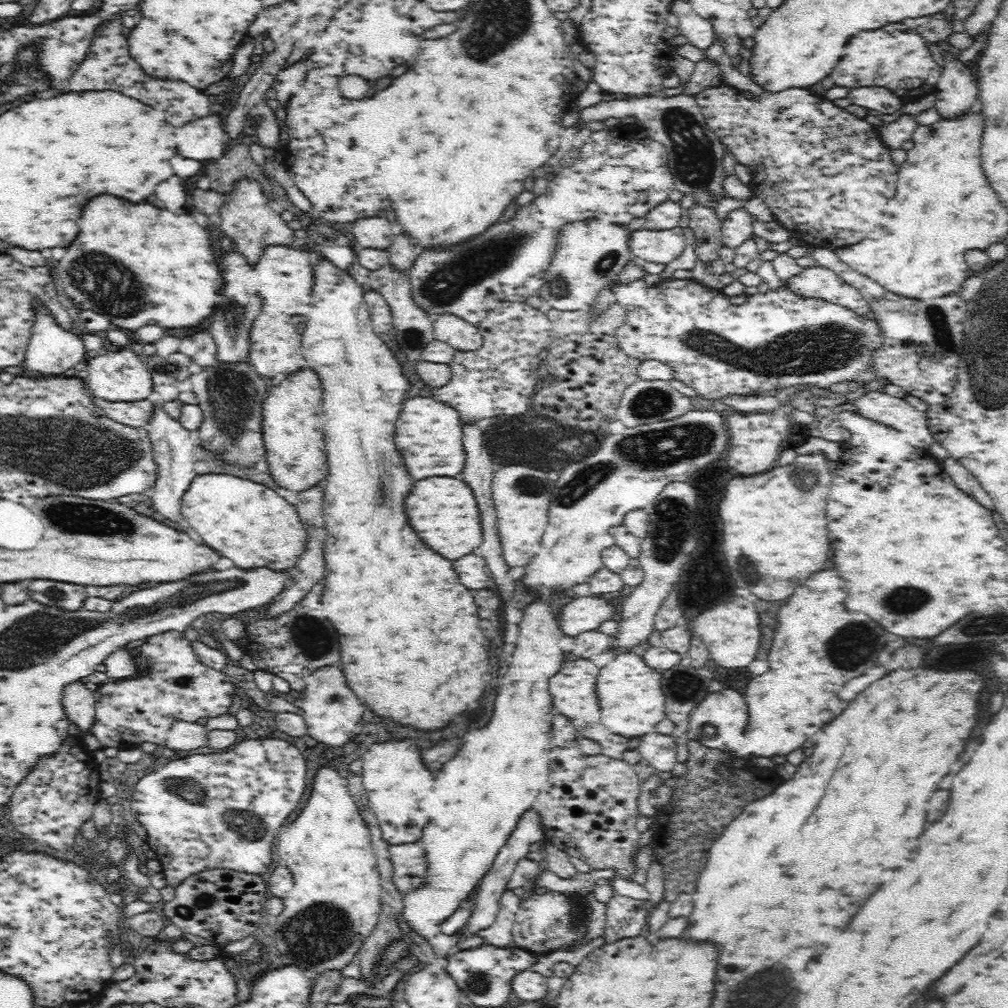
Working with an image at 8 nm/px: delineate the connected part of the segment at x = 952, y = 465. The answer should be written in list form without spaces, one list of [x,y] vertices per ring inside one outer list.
[[[950,457],[940,463],[946,475],[950,477],[950,481],[954,483],[954,487],[962,490],[964,494],[972,496],[972,498],[974,498],[976,502],[980,502],[986,510],[990,510],[990,512],[997,511],[994,510],[994,503],[990,495],[980,486],[980,483],[974,479],[974,476],[972,476],[966,468],[959,465],[958,462]]]

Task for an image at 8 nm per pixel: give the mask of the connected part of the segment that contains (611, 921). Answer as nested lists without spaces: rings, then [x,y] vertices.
[[[618,891],[617,895],[610,898],[606,904],[606,923],[603,933],[603,938],[605,942],[614,942],[614,940],[618,940],[620,938],[632,938],[634,936],[645,936],[648,930],[644,929],[643,926],[646,926],[646,917],[649,909],[643,906],[644,902],[641,899],[635,899],[632,897],[624,896],[620,891]]]

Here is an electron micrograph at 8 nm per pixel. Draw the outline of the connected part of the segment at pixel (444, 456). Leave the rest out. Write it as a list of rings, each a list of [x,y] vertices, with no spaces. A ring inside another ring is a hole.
[[[432,397],[404,398],[392,423],[390,438],[408,477],[416,480],[426,476],[452,477],[462,470],[464,451],[461,438],[464,427],[461,426],[458,413],[454,409]]]

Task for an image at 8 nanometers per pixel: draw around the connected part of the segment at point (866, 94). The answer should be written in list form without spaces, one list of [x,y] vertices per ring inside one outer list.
[[[858,86],[858,88],[848,88],[846,98],[852,104],[858,104],[867,110],[878,110],[881,114],[892,114],[898,110],[900,102],[898,97],[892,95],[890,91],[879,86]]]

